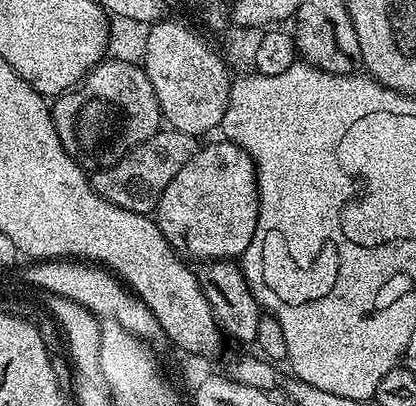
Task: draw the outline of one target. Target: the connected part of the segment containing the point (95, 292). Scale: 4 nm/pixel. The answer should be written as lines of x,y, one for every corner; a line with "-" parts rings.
40,260
28,264
25,275
32,290
40,287
47,295
71,300
99,319
115,321
120,330
140,340
148,341
153,337
161,339
165,336
155,315
116,276
99,265
78,260

